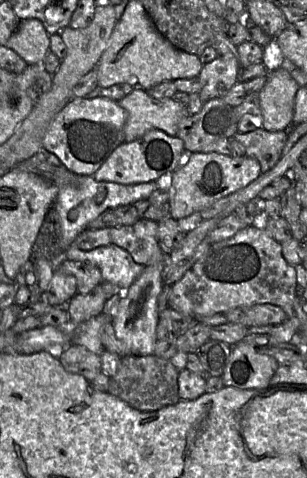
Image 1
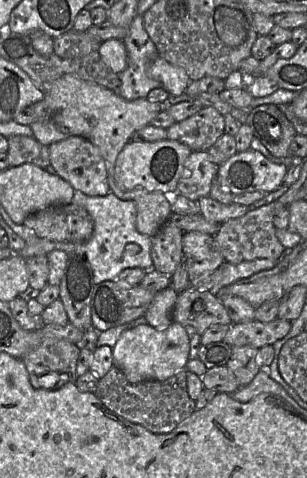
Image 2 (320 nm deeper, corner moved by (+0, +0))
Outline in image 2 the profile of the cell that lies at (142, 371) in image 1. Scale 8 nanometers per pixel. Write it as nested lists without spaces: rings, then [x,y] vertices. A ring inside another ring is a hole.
[[[112,366],[99,379],[94,393],[115,414],[143,426],[152,433],[169,433],[196,411],[195,401],[190,398],[187,390],[187,373],[184,369],[165,380],[132,383],[119,368]]]

